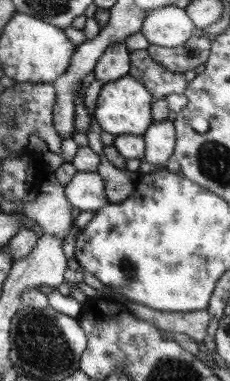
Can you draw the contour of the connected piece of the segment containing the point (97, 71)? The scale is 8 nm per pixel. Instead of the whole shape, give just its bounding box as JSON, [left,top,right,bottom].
[92,43,130,84]

